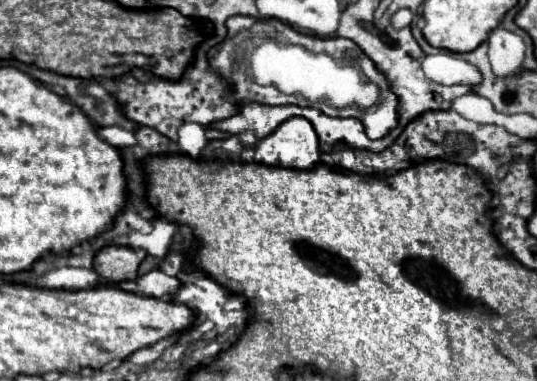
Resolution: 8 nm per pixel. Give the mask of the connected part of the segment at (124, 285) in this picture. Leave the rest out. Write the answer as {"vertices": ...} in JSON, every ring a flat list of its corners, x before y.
{"vertices":[[151,270,143,276,137,276,135,280,125,280,119,282,121,290,135,292,141,296,151,296,151,298,169,298,173,292,179,290,179,280,163,274,161,270]]}

